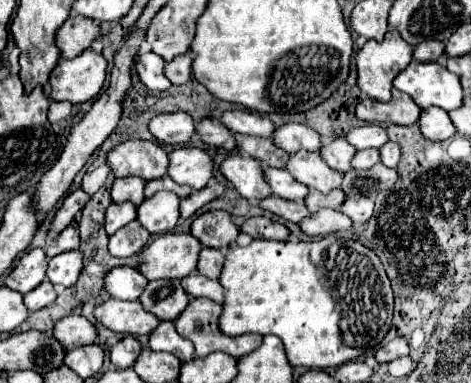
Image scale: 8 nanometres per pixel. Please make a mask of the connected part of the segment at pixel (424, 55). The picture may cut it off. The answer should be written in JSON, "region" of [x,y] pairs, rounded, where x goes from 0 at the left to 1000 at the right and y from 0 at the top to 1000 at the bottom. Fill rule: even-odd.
{"region":[[[900,107],[879,123],[879,154],[887,159],[930,159],[943,144],[938,107]]]}

